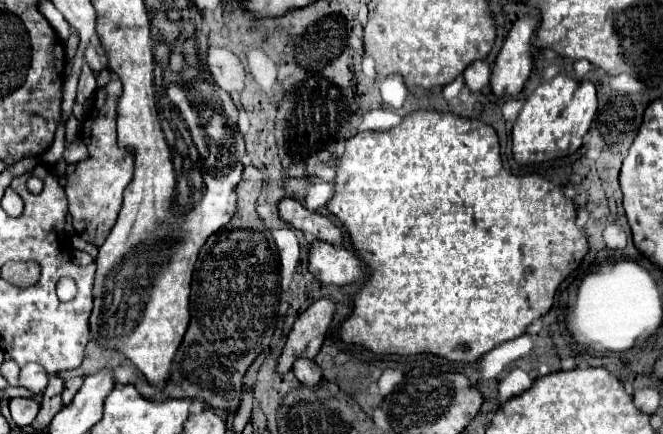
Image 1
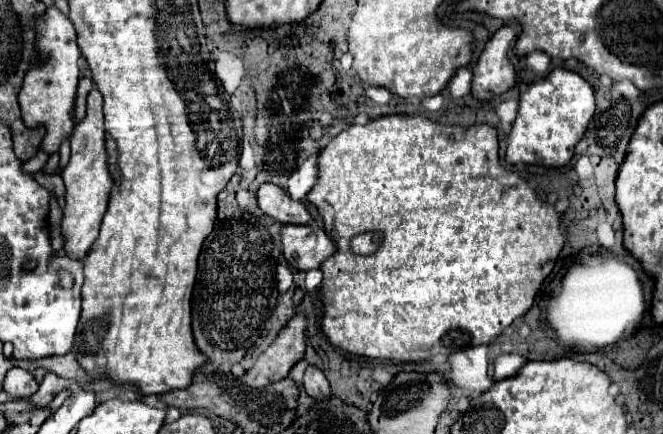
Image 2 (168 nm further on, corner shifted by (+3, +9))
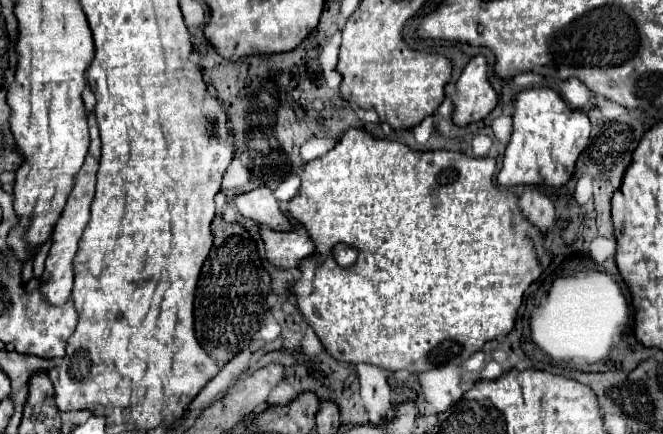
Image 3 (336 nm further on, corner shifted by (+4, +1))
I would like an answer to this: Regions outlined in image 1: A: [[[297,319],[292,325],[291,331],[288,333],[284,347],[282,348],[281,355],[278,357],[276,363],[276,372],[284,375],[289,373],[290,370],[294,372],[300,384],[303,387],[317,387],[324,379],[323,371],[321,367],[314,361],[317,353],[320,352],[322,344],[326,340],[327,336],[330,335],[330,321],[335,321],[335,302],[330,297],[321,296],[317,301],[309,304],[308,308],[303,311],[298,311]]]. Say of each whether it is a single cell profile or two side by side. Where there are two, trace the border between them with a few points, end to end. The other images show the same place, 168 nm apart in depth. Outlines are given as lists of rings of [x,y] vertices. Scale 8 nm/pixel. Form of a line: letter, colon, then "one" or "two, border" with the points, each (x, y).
A: two, border (313, 360), (301, 357), (292, 365), (291, 370)

